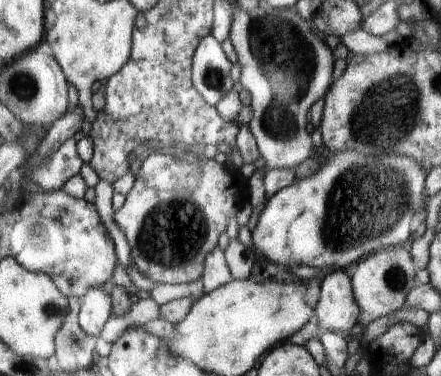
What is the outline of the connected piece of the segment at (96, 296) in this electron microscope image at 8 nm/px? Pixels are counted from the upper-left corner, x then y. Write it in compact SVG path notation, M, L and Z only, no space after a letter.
M92 288L80 299L77 319L80 328L90 336L99 338L102 327L112 315L111 298L103 288Z

